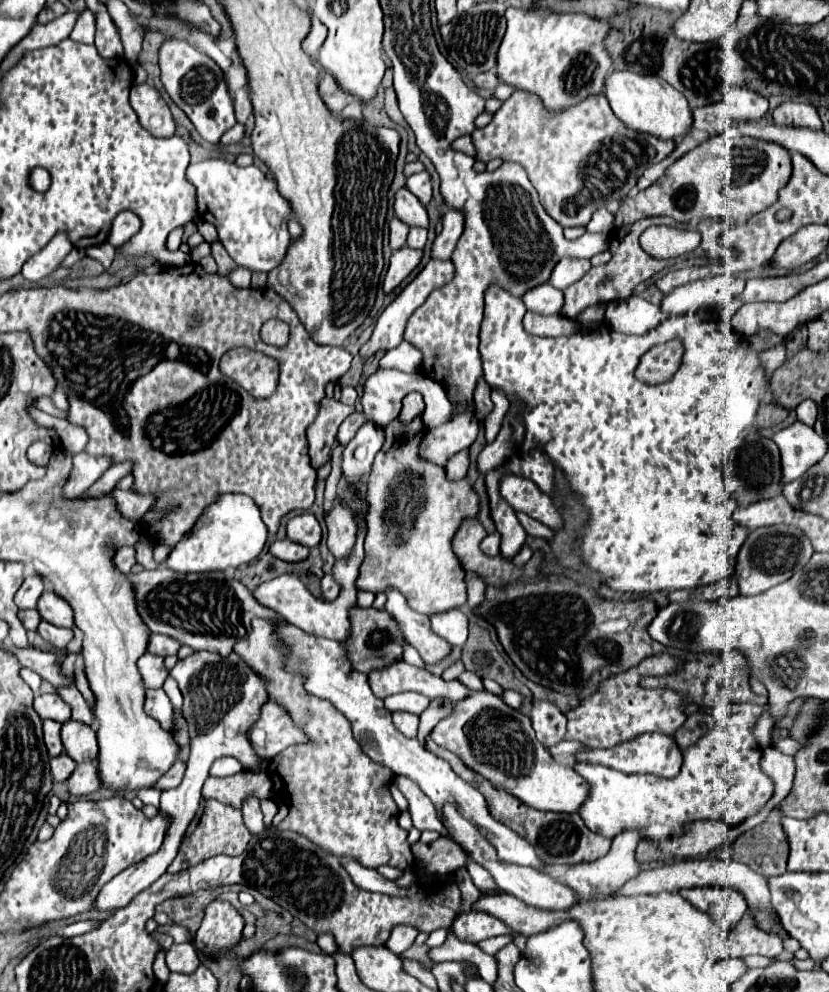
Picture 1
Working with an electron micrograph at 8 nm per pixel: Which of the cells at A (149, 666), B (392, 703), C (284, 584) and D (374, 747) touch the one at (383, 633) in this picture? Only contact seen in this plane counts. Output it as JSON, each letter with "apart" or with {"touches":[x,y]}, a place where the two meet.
{"A":"apart","B":"apart","C":{"touches":[350,625]},"D":{"touches":[351,661]}}

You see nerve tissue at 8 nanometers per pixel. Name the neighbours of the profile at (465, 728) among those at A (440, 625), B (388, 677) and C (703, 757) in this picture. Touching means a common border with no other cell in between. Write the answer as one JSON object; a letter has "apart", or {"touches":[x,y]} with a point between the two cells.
{"A":"apart","B":{"touches":[463,698]},"C":{"touches":[588,787]}}

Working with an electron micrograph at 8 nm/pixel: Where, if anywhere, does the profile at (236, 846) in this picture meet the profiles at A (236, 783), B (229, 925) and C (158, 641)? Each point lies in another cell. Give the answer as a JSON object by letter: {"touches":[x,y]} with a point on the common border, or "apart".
{"A":{"touches":[222,802]},"B":"apart","C":"apart"}

